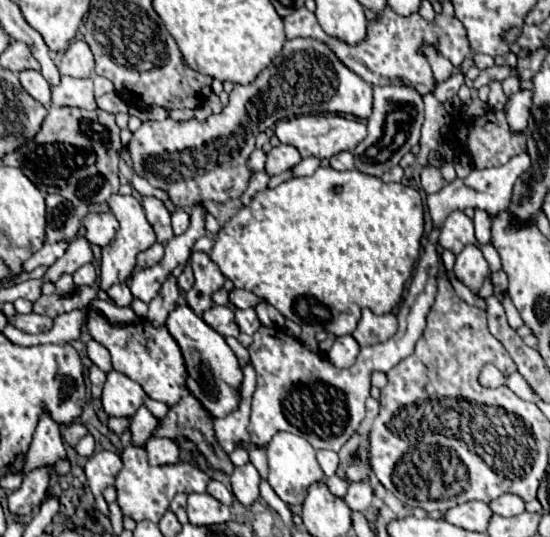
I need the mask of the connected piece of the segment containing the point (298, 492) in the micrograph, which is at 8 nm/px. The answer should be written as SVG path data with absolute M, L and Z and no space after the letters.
M278 432L272 436L270 444L266 446L266 456L268 456L268 484L274 488L274 492L288 504L288 506L298 506L304 502L306 490L312 482L324 480L324 472L320 470L316 462L316 450L310 446L308 440L302 436L290 434L290 432Z

